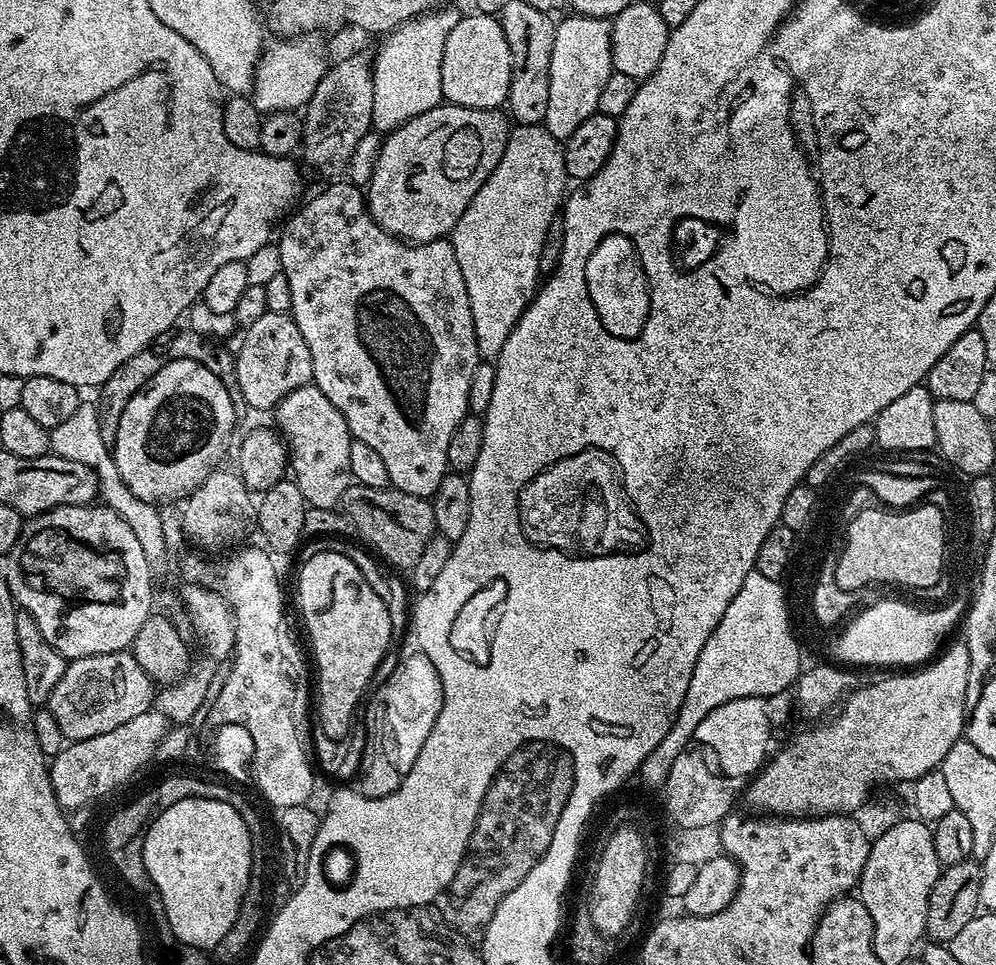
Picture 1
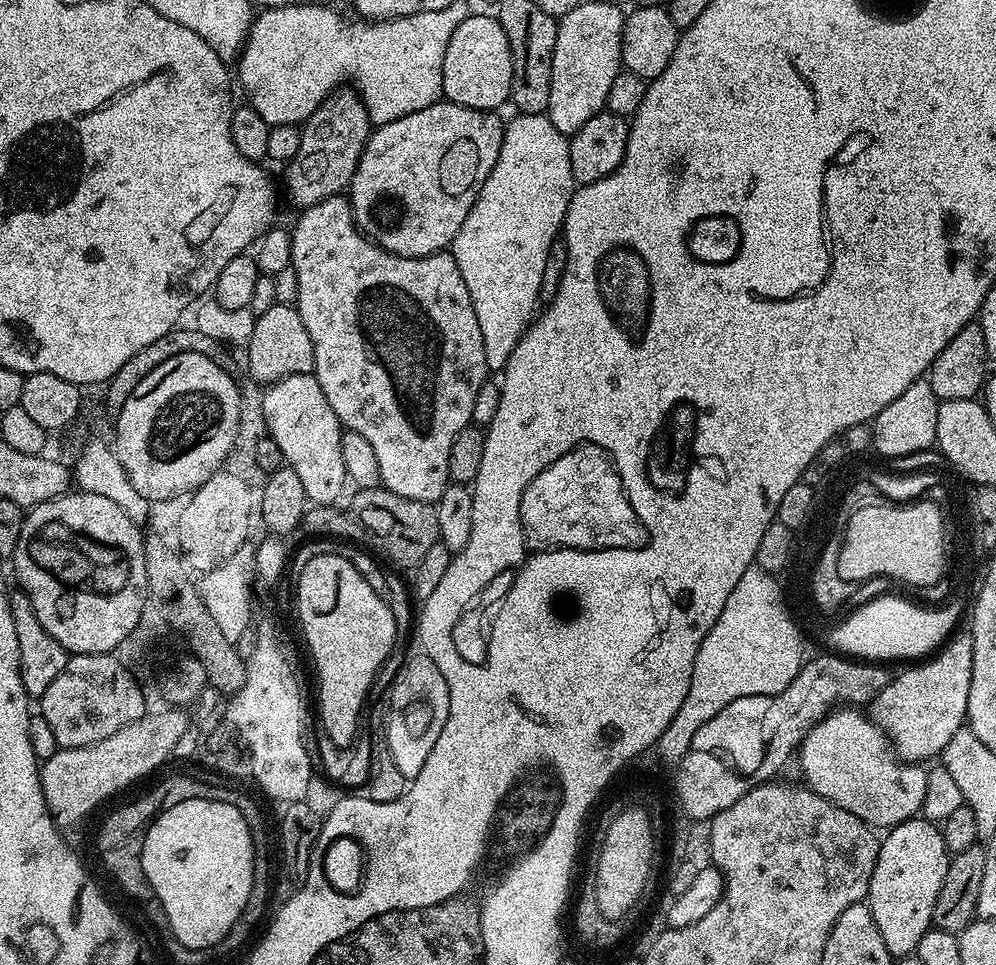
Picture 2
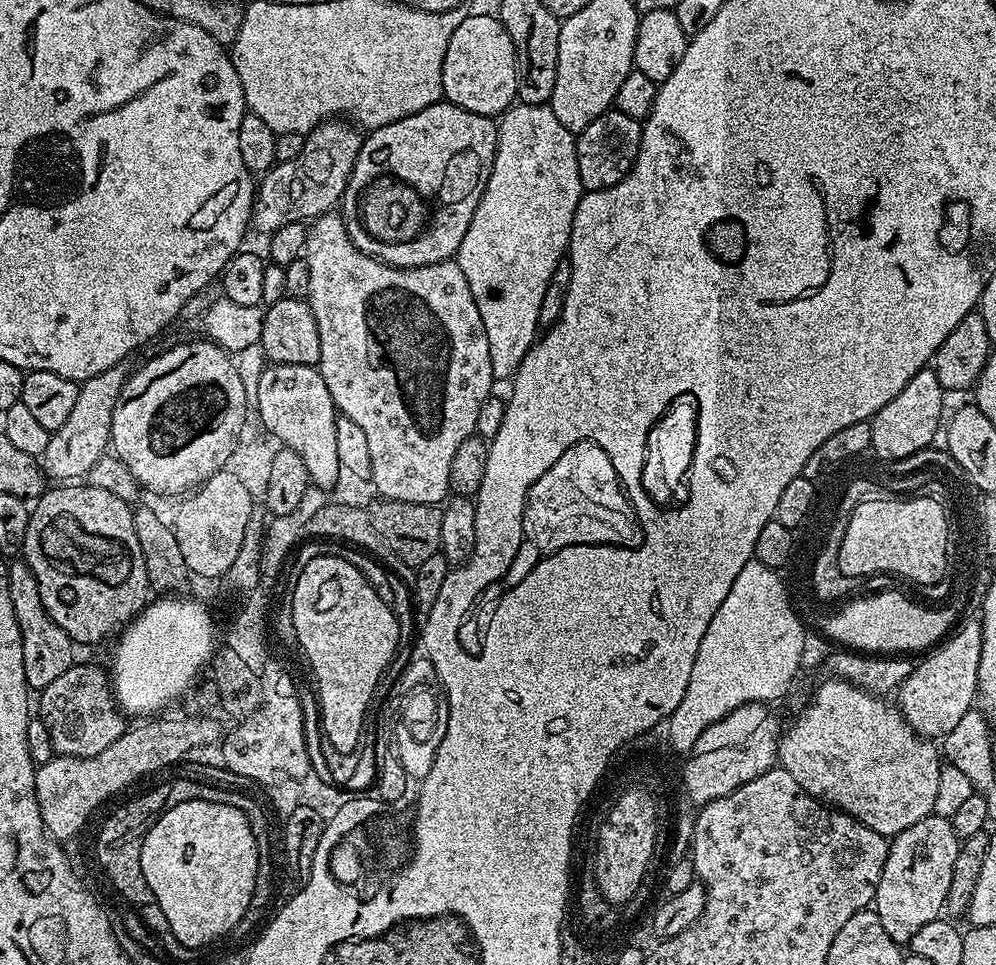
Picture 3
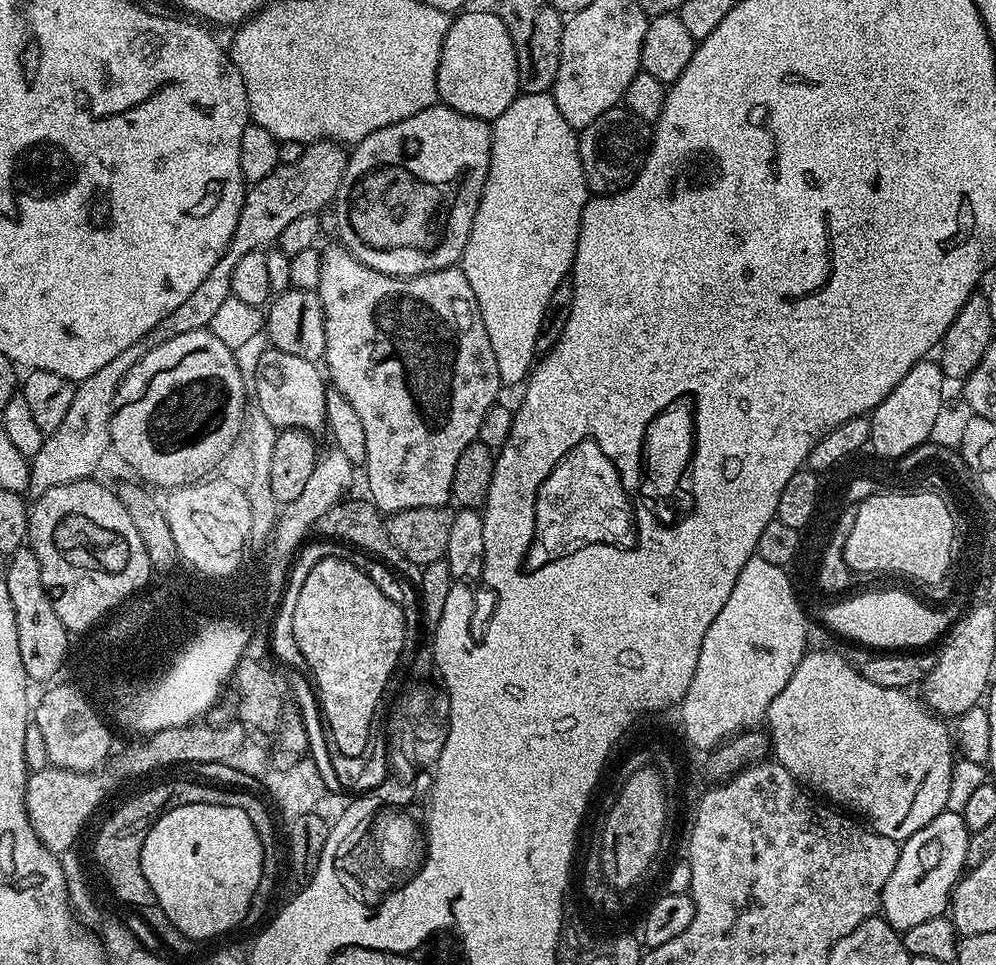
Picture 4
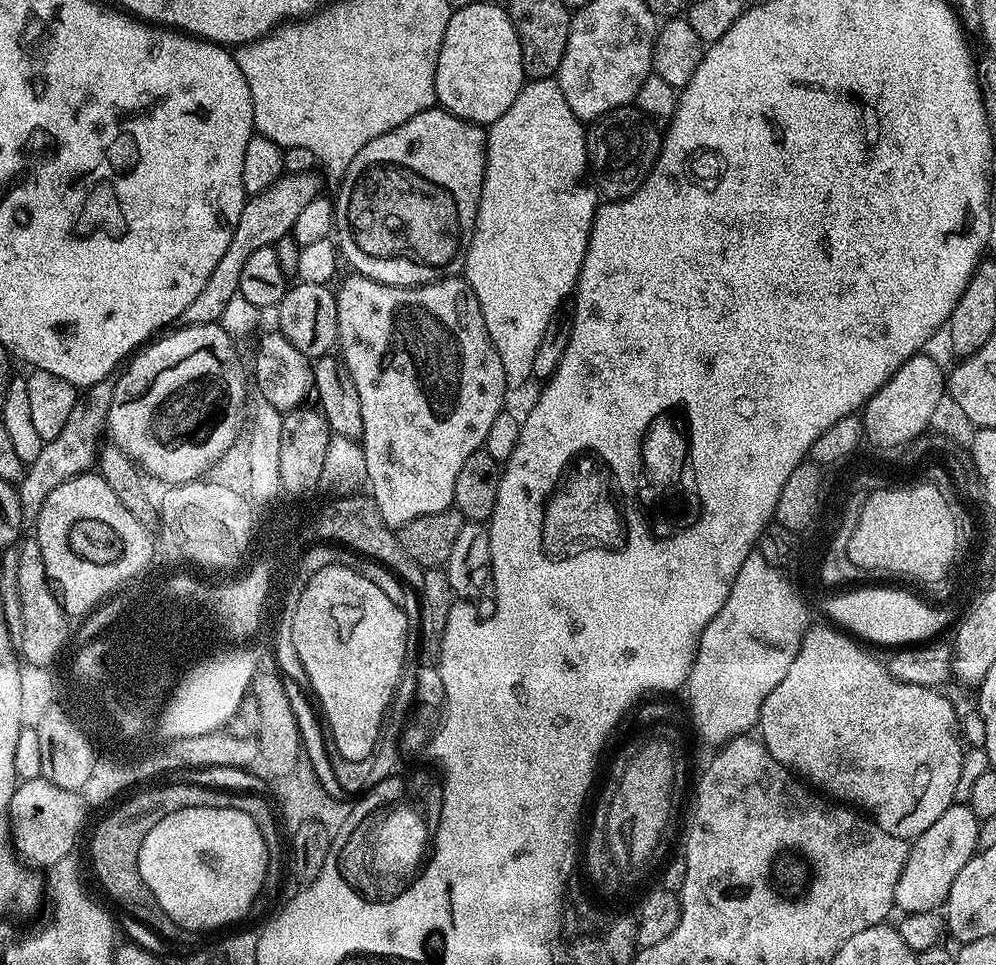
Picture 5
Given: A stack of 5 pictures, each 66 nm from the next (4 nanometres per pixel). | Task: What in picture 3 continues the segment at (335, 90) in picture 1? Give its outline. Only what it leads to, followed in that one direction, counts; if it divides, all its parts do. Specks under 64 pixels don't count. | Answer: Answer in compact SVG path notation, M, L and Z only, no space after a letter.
M344 118L325 120L307 133L298 158L285 164L277 163L272 171L263 173L252 204L251 227L271 234L290 222L311 222L333 211L344 199L361 143L361 129Z

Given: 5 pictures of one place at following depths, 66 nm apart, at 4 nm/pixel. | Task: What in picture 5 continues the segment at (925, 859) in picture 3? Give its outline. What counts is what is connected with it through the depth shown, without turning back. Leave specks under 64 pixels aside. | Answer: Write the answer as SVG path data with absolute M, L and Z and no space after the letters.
M953 802L946 814L942 814L942 818L930 826L930 830L911 841L904 869L894 890L895 907L904 914L937 911L947 901L950 886L954 878L958 878L958 870L962 870L962 866L966 866L966 862L976 855L979 829L980 821L967 804Z

